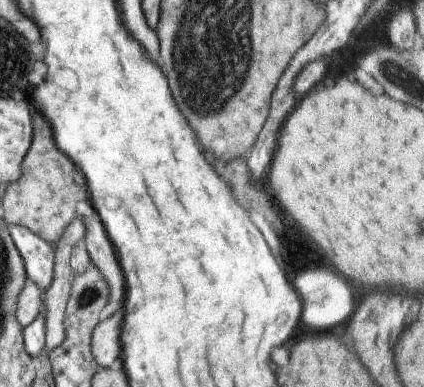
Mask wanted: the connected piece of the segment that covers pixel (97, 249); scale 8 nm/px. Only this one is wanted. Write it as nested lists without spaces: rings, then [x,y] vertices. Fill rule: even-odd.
[[[83,209],[80,213],[83,217],[83,225],[87,227],[83,245],[86,246],[93,265],[99,268],[107,281],[107,285],[109,285],[109,303],[104,312],[104,317],[108,317],[117,309],[123,309],[123,293],[125,293],[123,273],[119,269],[113,245],[111,245],[107,233],[105,233],[101,221],[99,221],[99,215],[95,211],[85,213]]]

